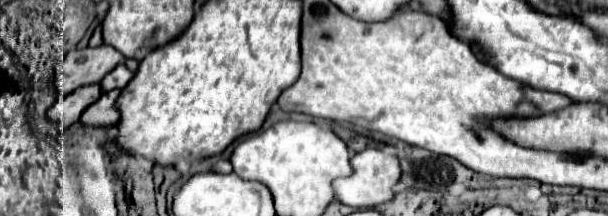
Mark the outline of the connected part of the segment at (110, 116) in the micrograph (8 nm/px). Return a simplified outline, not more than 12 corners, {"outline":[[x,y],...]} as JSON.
{"outline":[[120,89],[102,93],[80,121],[112,127],[118,123],[114,107]]}

